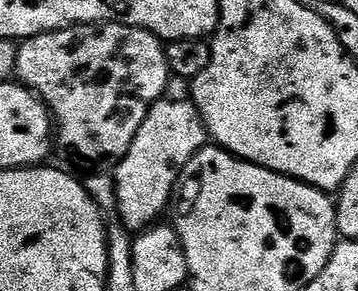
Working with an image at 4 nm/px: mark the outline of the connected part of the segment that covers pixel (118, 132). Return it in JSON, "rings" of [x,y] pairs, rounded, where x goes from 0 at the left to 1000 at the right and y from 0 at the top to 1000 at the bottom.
{"rings":[[[223,79],[215,93],[190,93],[173,107],[134,107],[117,120],[101,120],[84,134],[67,137],[47,165],[47,237],[45,268],[56,275],[67,296],[95,316],[106,340],[137,371],[140,399],[154,426],[154,505],[170,515],[193,546],[207,546],[215,560],[263,560],[263,577],[293,581],[307,567],[335,560],[338,546],[366,512],[366,485],[377,485],[377,471],[388,457],[388,430],[399,430],[399,416],[411,402],[411,388],[427,357],[439,354],[464,323],[461,313],[478,289],[478,261],[472,227],[466,223],[466,196],[461,192],[464,151],[441,134],[436,120],[419,107],[402,107],[385,93],[358,93],[341,79]]]}

